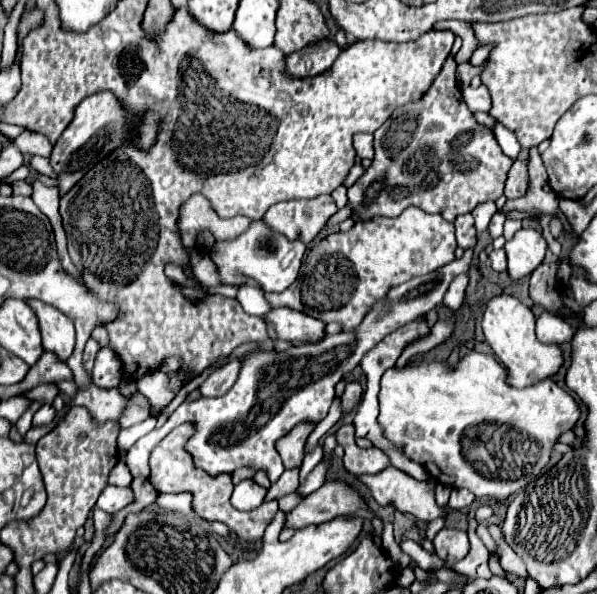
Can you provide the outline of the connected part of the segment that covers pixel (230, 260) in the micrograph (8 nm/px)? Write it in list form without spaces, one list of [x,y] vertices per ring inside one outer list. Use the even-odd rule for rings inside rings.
[[[253,220],[251,226],[243,234],[239,234],[239,238],[233,238],[231,242],[215,242],[209,256],[217,266],[221,284],[243,286],[245,280],[251,278],[251,280],[259,282],[259,286],[265,292],[283,292],[297,278],[301,260],[305,256],[305,244],[299,240],[295,240],[295,242],[287,240],[283,234],[271,230],[263,220]],[[291,250],[293,250],[293,260],[289,260],[285,264],[285,258]]]

